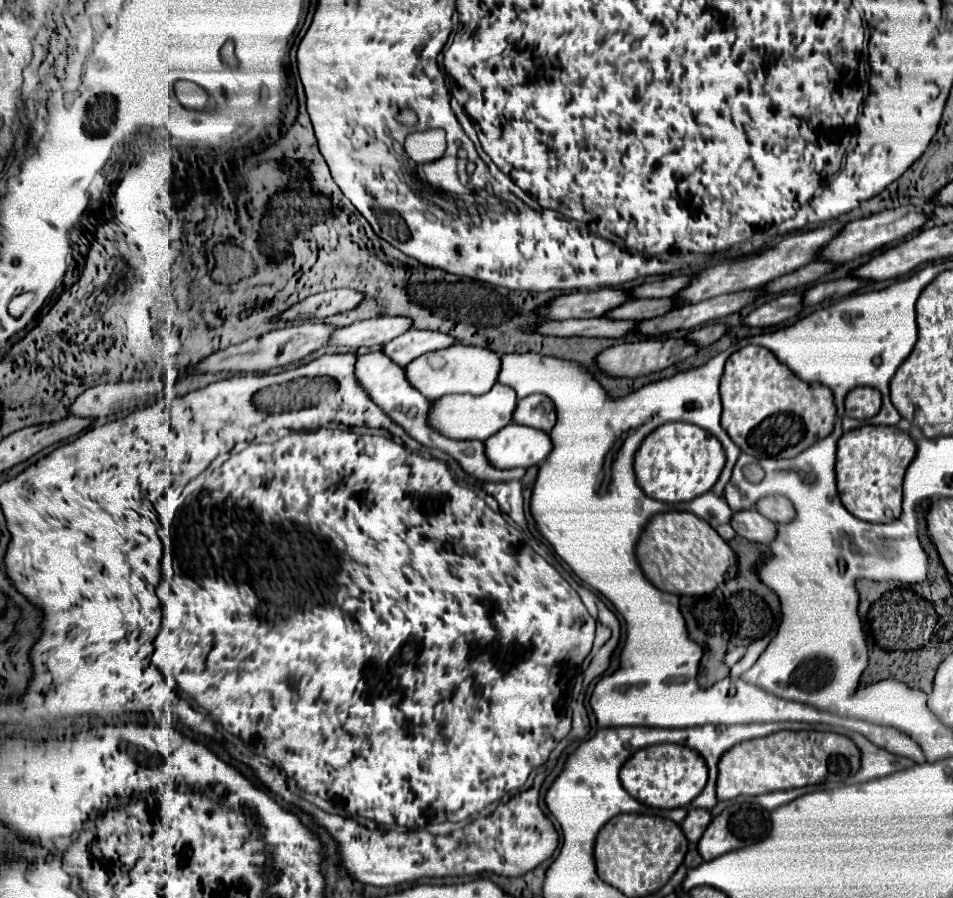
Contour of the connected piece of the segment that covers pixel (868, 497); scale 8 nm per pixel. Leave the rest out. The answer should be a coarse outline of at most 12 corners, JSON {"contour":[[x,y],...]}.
{"contour":[[864,424],[836,450],[842,506],[896,520],[916,444],[898,426]]}

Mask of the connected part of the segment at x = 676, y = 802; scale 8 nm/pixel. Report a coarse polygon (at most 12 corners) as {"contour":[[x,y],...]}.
{"contour":[[680,744],[646,746],[620,770],[652,808],[688,806],[706,786],[704,758]]}

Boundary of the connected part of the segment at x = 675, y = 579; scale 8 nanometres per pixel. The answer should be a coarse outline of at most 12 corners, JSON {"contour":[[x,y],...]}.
{"contour":[[690,512],[652,516],[644,576],[676,596],[710,594],[736,554]]}

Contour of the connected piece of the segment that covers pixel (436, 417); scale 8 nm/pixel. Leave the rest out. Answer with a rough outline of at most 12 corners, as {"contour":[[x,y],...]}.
{"contour":[[516,392],[430,402],[428,426],[452,440],[488,440],[512,422]]}

